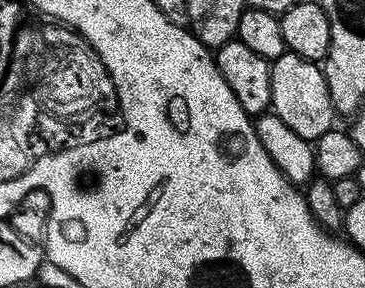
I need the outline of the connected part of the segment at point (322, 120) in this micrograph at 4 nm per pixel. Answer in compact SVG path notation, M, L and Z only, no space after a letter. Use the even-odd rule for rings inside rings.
M287 51L270 65L272 73L272 114L280 117L288 129L293 129L300 137L317 141L334 126L336 112L328 89L325 70L319 64L308 61L296 53Z

